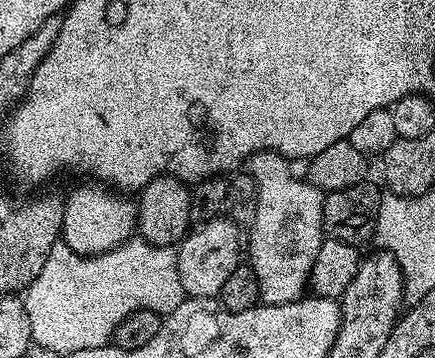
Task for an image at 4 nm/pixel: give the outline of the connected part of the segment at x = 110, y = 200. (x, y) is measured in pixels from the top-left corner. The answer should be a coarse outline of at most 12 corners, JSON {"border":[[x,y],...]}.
{"border":[[96,181],[66,195],[62,242],[100,255],[133,238],[136,203]]}

